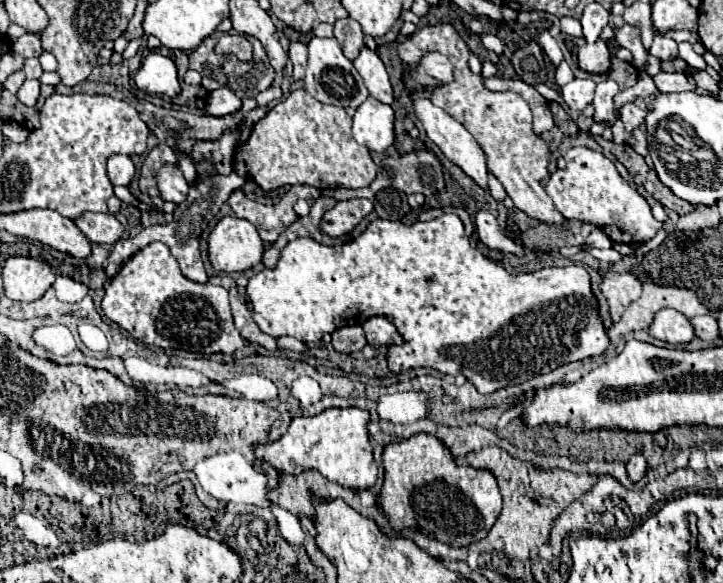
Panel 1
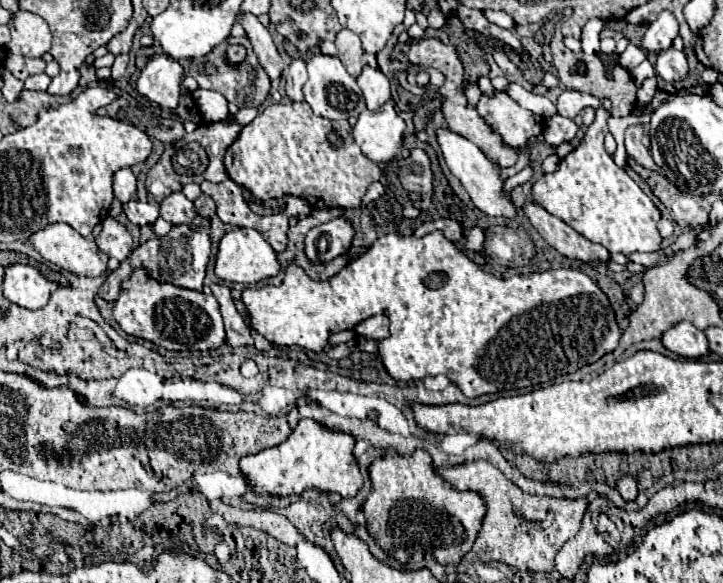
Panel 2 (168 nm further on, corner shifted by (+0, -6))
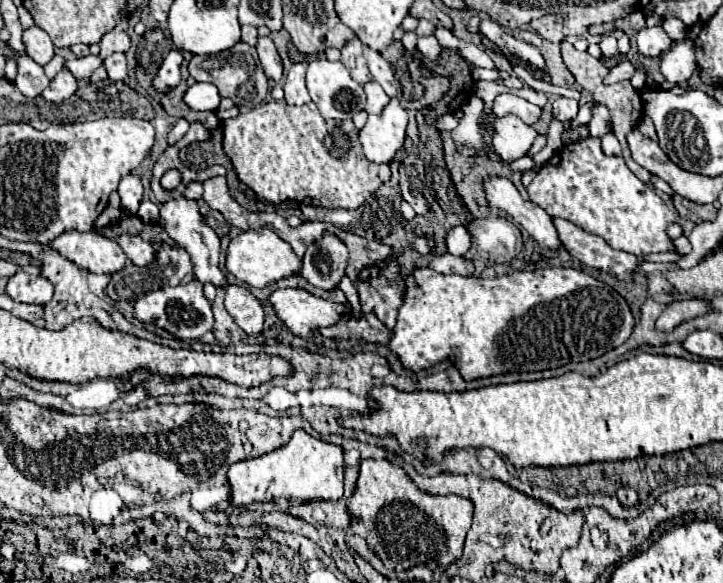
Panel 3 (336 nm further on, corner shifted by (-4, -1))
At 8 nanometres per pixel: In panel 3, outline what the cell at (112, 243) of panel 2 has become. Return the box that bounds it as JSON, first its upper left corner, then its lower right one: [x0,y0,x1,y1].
[116,235,156,267]

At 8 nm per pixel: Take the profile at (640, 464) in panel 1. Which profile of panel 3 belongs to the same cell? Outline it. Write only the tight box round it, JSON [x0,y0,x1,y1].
[616,487,638,509]

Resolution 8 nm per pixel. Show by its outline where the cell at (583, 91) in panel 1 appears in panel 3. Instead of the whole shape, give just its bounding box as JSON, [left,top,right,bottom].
[552,97,578,123]

